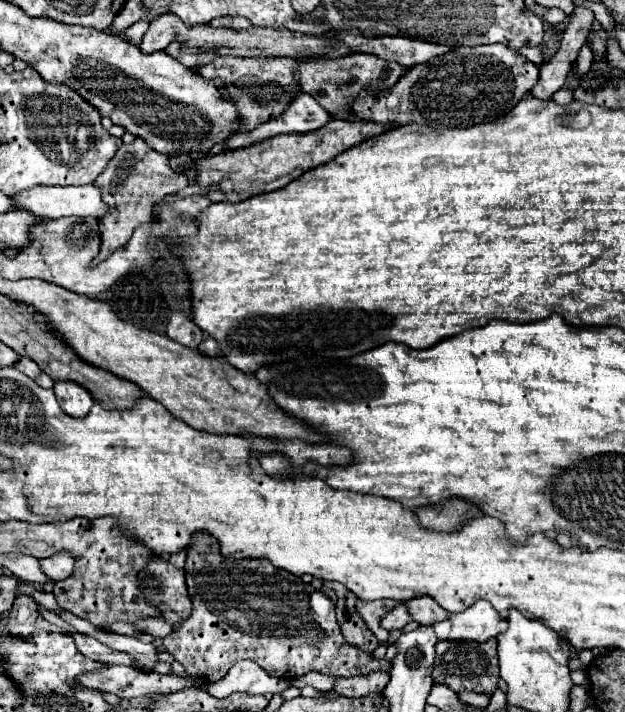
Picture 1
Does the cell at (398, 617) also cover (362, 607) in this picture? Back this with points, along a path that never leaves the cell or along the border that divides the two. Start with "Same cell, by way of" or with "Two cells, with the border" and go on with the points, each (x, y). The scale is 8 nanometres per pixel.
Two cells, with the border (390, 631), (385, 630), (381, 626), (381, 622), (383, 621), (383, 618), (398, 603)

